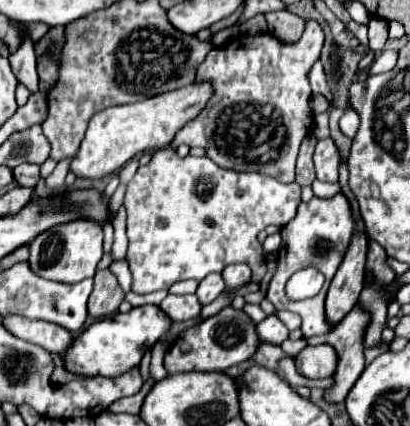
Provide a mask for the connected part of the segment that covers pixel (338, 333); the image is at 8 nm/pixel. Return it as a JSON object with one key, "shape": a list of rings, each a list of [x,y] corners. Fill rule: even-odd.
{"shape":[[[355,305],[347,315],[345,319],[341,319],[341,323],[337,323],[337,327],[333,331],[329,331],[327,335],[321,335],[321,337],[313,337],[309,339],[307,343],[313,345],[313,343],[329,343],[331,347],[337,349],[337,355],[339,355],[339,365],[337,365],[337,371],[335,371],[335,387],[325,391],[325,399],[331,401],[331,403],[341,403],[345,401],[349,389],[355,385],[357,377],[363,373],[365,369],[365,357],[363,357],[363,337],[365,337],[365,331],[369,327],[369,321],[371,321],[371,313],[359,305]]]}

